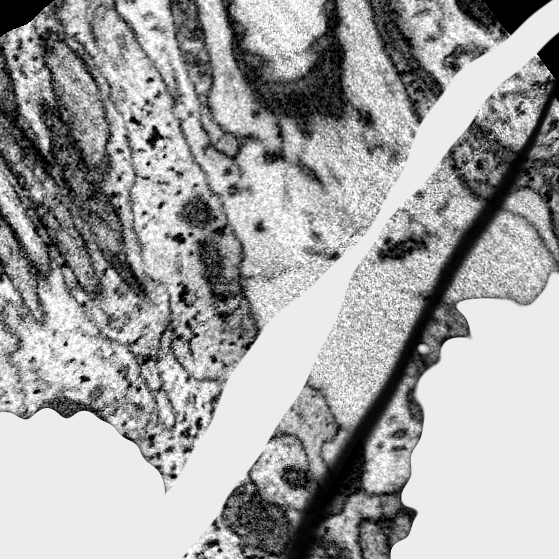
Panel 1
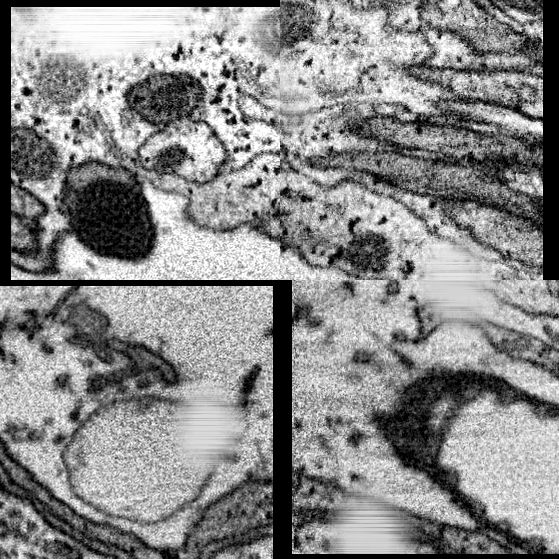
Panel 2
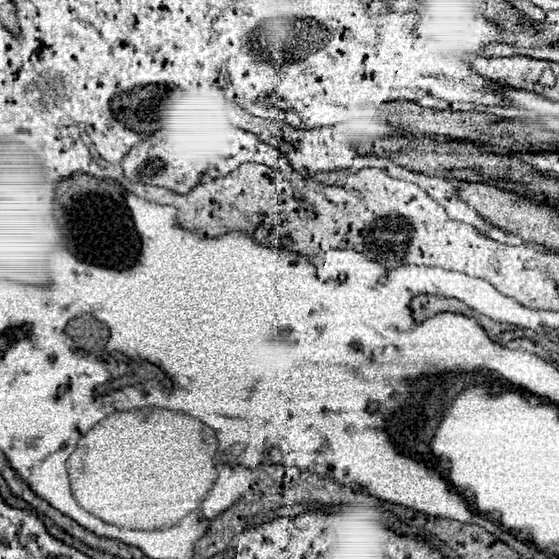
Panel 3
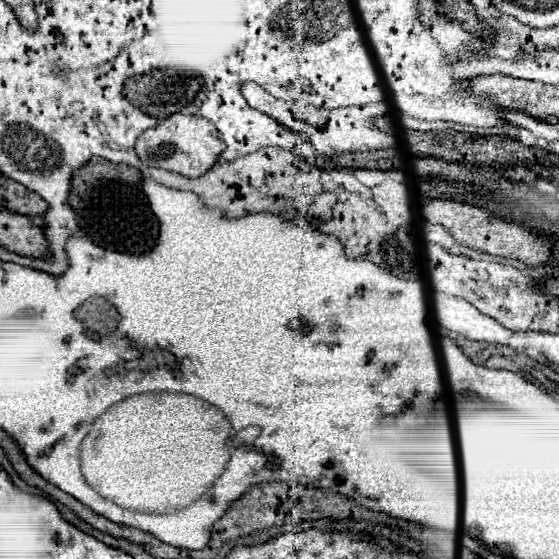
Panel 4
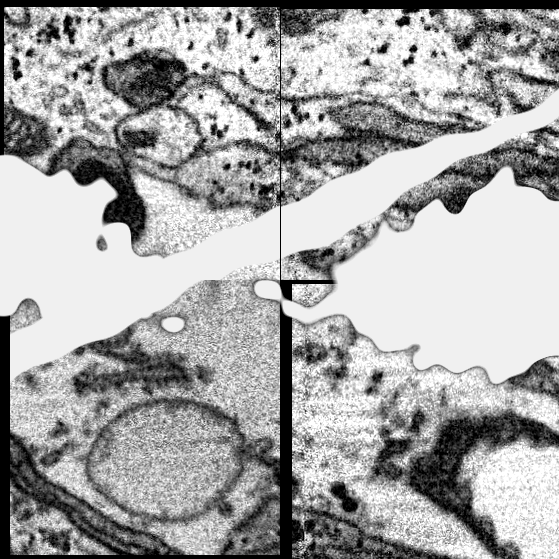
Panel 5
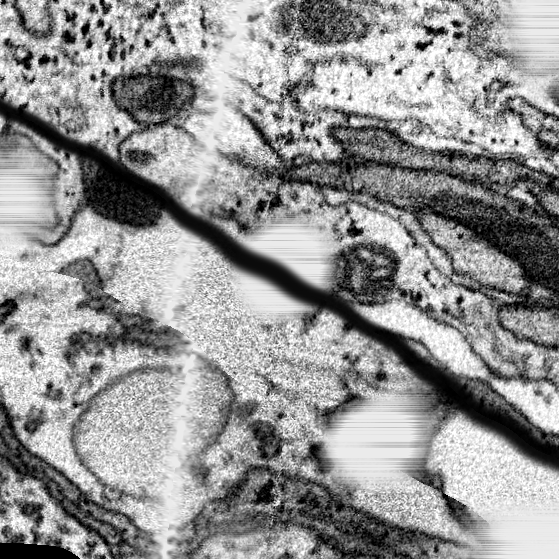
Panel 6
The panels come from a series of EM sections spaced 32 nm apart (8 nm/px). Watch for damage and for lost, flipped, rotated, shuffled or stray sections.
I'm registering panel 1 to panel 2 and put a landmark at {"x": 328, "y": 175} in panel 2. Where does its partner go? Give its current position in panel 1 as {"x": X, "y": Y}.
{"x": 156, "y": 289}

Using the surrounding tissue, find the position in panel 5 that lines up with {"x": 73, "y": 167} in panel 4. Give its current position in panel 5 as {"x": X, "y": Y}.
{"x": 53, "y": 146}

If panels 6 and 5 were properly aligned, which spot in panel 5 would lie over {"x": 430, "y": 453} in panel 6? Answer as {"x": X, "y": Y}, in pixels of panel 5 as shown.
{"x": 475, "y": 494}

